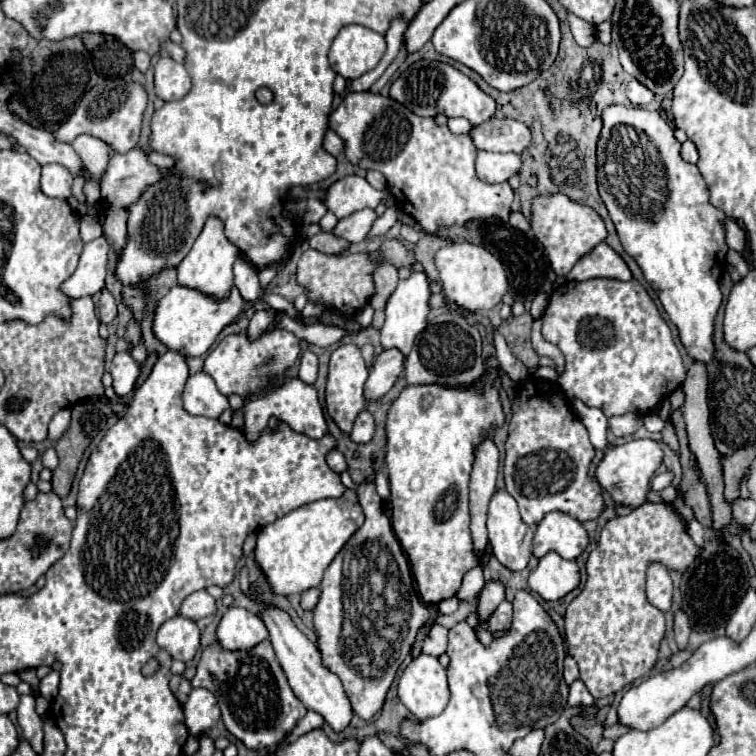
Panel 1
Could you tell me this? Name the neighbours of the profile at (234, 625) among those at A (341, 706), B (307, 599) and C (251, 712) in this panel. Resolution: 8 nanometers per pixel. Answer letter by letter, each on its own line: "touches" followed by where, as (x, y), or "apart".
A: touches (265, 625)
B: apart
C: touches (239, 649)

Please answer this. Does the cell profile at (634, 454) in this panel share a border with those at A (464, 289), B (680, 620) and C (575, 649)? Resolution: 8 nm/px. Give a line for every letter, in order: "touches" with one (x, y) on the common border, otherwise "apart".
A: apart
B: apart
C: touches (637, 506)

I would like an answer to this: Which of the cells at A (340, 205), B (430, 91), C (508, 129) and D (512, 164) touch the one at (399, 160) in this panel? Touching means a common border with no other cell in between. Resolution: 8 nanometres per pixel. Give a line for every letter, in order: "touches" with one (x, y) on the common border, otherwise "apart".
A: touches (392, 196)
B: touches (408, 108)
C: touches (471, 142)
D: touches (478, 175)

